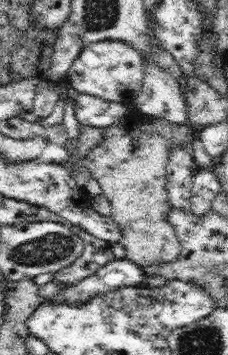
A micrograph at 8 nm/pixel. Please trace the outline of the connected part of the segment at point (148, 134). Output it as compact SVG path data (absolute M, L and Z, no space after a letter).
M139 110L132 111L122 118L119 124L105 129L101 142L94 146L82 160L84 168L97 180L102 193L108 198L111 205L111 215L121 231L121 244L126 250L127 259L137 263L141 268L152 264L168 263L175 260L181 252L180 240L175 227L167 220L168 212L174 207L169 202L166 186L168 178L169 150L177 144L188 146L196 138L197 129L189 123L175 124L161 117L145 119Z

